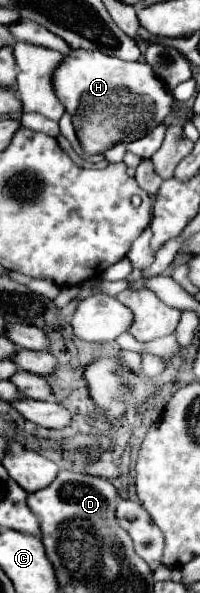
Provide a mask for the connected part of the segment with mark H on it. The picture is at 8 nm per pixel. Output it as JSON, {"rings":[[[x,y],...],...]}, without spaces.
{"rings":[[[73,50],[53,76],[55,94],[71,114],[77,138],[87,154],[99,154],[117,142],[139,140],[173,110],[173,94],[147,62],[125,62],[97,50]]]}

